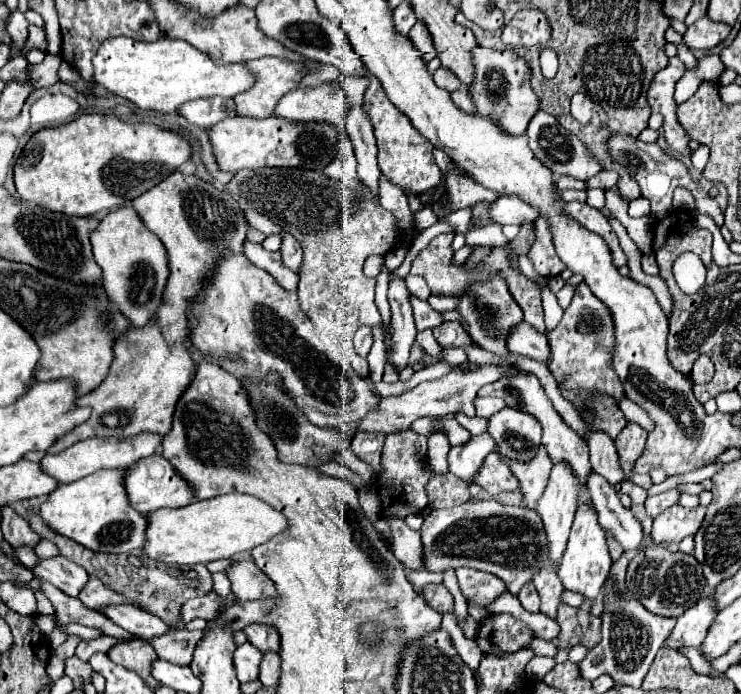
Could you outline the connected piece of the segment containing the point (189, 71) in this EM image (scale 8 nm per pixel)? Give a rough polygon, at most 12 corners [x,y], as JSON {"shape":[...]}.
{"shape":[[181,39],[103,41],[93,83],[175,113],[253,85]]}

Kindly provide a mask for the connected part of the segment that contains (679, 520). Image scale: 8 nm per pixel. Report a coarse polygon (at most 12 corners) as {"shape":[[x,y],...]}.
{"shape":[[673,505],[653,521],[659,545],[679,543],[695,535],[705,507]]}

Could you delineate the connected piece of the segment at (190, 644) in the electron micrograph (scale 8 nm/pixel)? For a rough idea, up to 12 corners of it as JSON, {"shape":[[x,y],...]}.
{"shape":[[175,629],[151,637],[157,657],[189,665],[197,641],[209,633]]}

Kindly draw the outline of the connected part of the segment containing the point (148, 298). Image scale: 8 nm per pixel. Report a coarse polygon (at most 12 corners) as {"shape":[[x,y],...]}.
{"shape":[[133,207],[91,233],[111,303],[147,325],[169,259]]}

